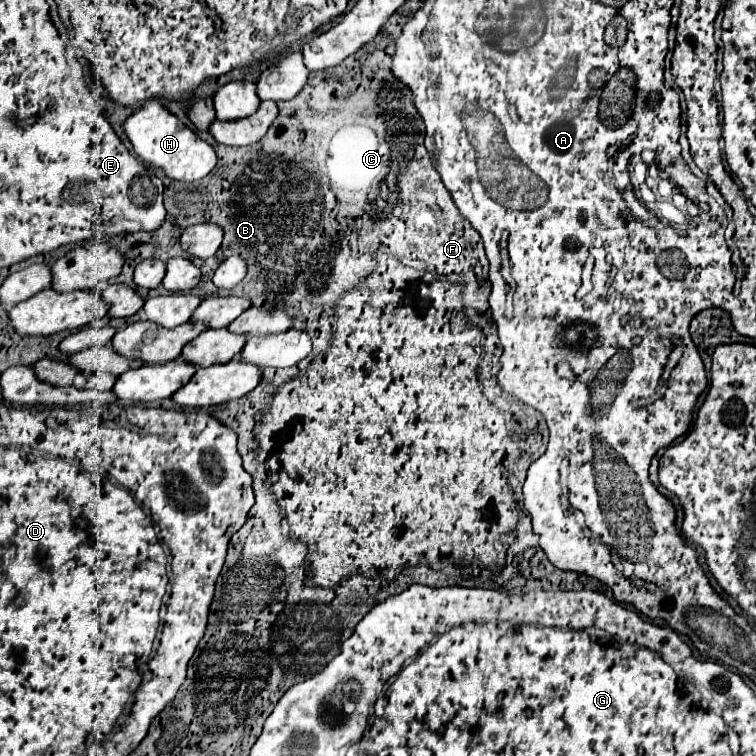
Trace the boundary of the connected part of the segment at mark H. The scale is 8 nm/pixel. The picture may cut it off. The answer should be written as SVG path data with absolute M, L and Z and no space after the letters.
M159 100L145 102L137 112L125 120L125 134L133 144L133 150L149 164L159 166L169 178L193 182L205 178L217 164L213 146L201 140L193 130L189 130L175 114L171 114Z

